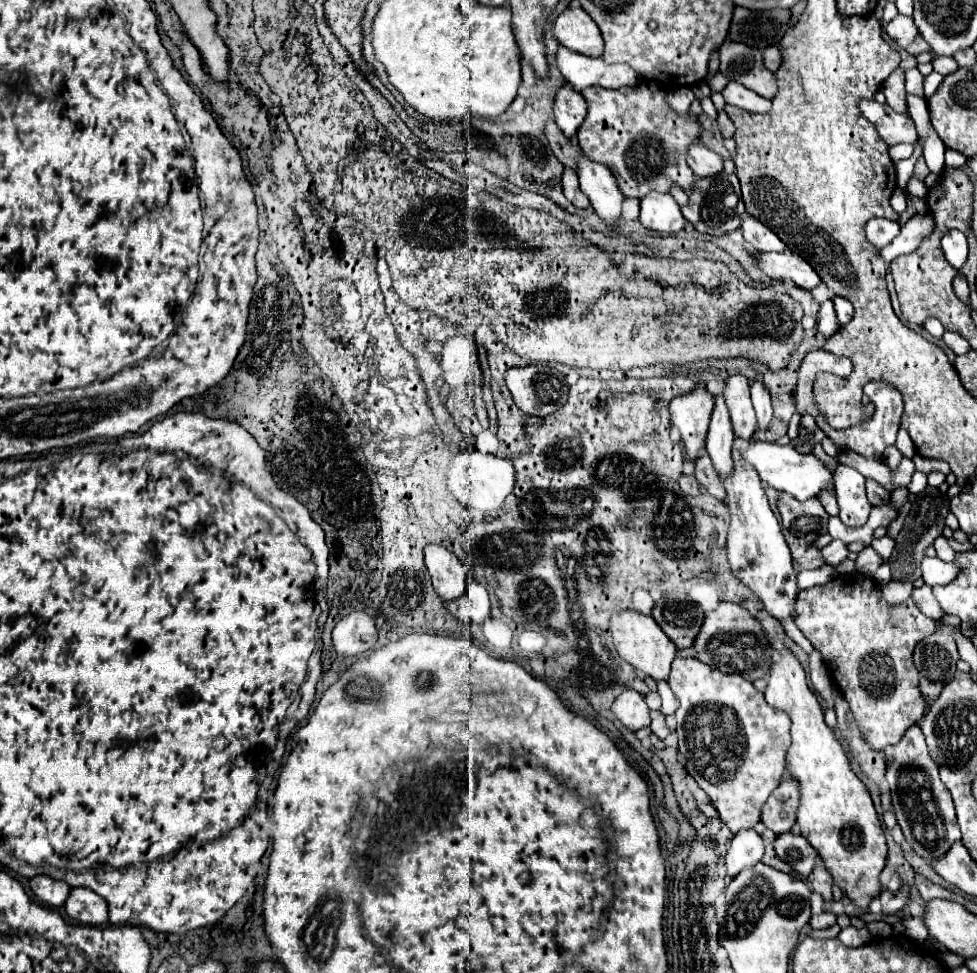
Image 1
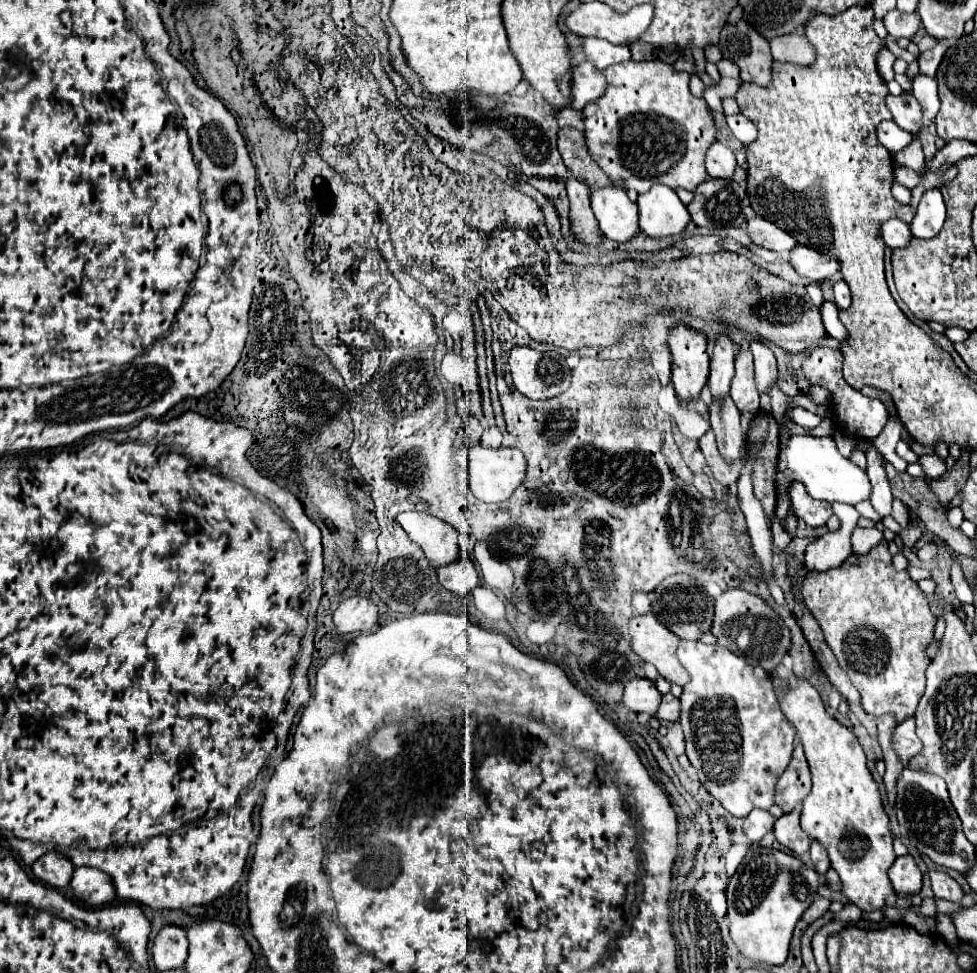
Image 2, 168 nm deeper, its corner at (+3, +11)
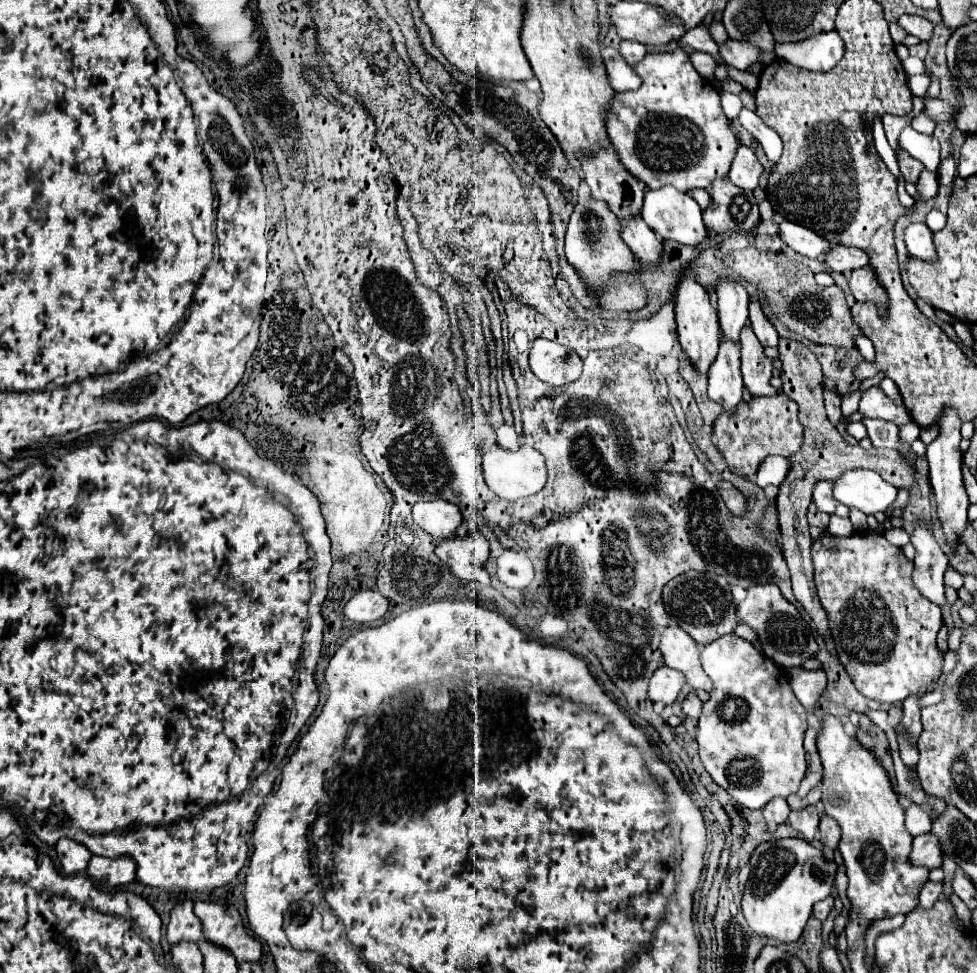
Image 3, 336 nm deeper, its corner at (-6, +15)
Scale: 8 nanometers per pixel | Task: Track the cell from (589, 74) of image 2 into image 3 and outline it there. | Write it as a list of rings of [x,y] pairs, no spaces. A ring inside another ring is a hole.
[[[601,49],[601,57],[607,69],[607,77],[609,77],[609,85],[615,91],[629,91],[629,89],[639,89],[641,79],[637,75],[633,75],[633,69],[621,61],[621,55],[617,53],[617,49]]]

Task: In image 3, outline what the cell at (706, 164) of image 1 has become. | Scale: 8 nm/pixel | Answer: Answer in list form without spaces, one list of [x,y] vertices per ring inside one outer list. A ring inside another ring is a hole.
[[[739,145],[735,159],[731,163],[731,171],[729,171],[729,179],[741,187],[741,189],[749,189],[753,191],[759,185],[759,175],[761,175],[763,167],[757,161],[755,153],[747,147],[747,145]]]

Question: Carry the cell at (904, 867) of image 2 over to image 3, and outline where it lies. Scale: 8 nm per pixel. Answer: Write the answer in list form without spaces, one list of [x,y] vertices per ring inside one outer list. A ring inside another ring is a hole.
[[[931,833],[917,835],[913,839],[913,849],[909,853],[909,863],[915,867],[925,867],[927,871],[941,867],[941,849],[937,845],[937,839],[931,837]]]

